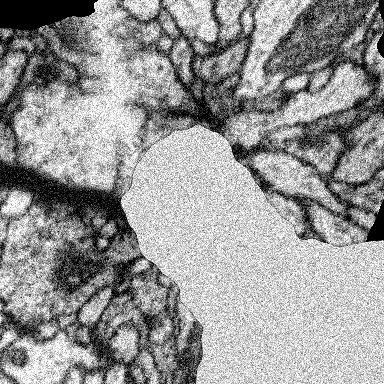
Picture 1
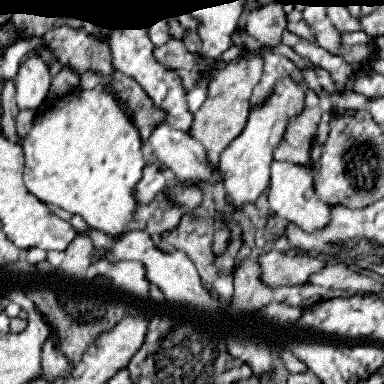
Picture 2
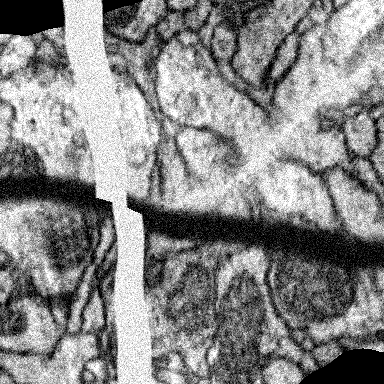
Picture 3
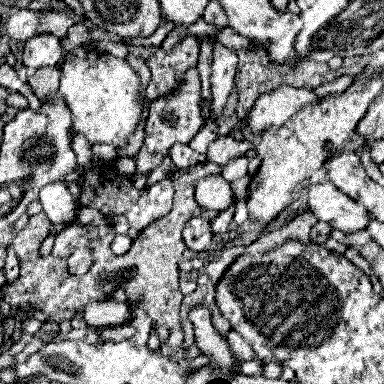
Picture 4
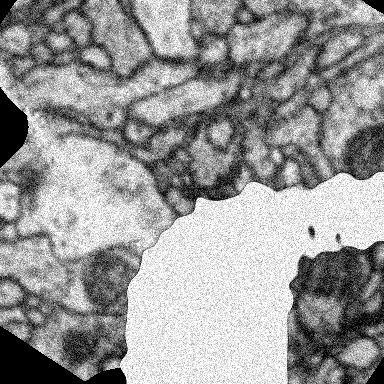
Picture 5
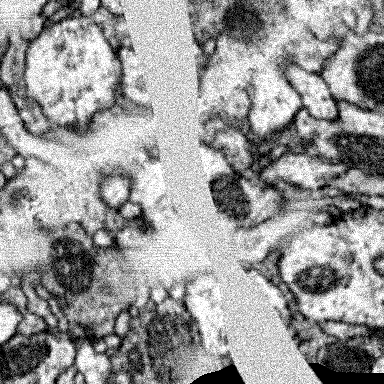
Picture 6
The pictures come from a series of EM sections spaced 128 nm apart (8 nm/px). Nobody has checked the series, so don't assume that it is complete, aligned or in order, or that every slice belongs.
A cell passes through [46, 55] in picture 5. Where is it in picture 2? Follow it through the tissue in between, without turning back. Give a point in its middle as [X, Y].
[159, 34]

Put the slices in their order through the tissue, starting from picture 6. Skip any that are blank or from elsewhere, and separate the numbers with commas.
6, 2, 5, 3, 1, 4

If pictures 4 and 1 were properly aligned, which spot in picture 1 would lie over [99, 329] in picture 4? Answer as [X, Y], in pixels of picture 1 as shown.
[87, 326]

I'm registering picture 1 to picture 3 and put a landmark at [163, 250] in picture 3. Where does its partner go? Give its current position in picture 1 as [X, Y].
[127, 282]

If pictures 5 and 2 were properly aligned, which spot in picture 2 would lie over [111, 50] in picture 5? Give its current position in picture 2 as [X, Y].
[218, 94]

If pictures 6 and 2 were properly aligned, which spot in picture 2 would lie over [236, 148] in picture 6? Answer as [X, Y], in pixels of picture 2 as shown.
[197, 250]

